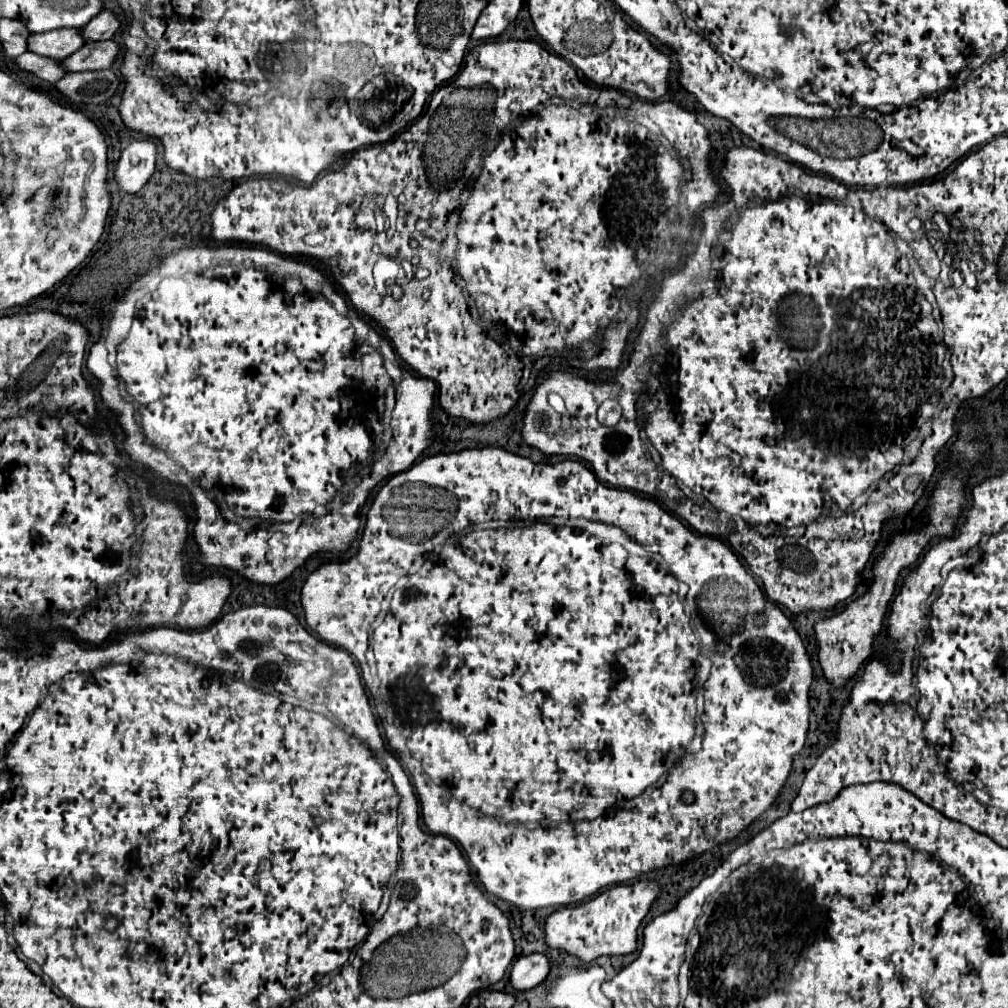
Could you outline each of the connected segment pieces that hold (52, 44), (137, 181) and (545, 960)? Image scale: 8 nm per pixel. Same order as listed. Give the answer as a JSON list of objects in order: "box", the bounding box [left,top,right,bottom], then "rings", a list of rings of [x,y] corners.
[{"box":[29,27,85,59],"rings":[[[79,27],[63,29],[63,31],[47,31],[37,33],[29,37],[29,51],[35,51],[39,55],[47,55],[53,59],[65,59],[67,55],[73,55],[85,45],[85,39],[81,35]]]},{"box":[115,139,157,195],"rings":[[[153,139],[131,141],[129,147],[121,153],[115,169],[115,181],[121,187],[123,195],[137,193],[147,179],[155,173],[157,145]]]},{"box":[511,953,551,989],"rings":[[[531,953],[519,957],[511,969],[511,985],[515,989],[531,989],[539,985],[551,971],[551,961],[545,953]]]}]

